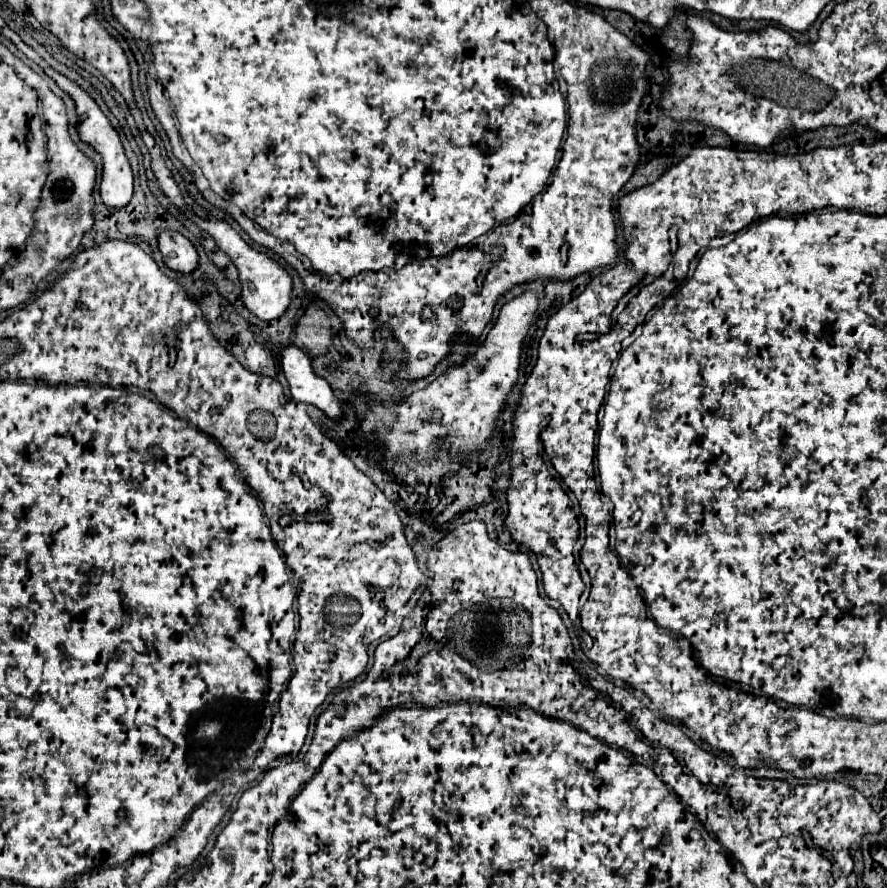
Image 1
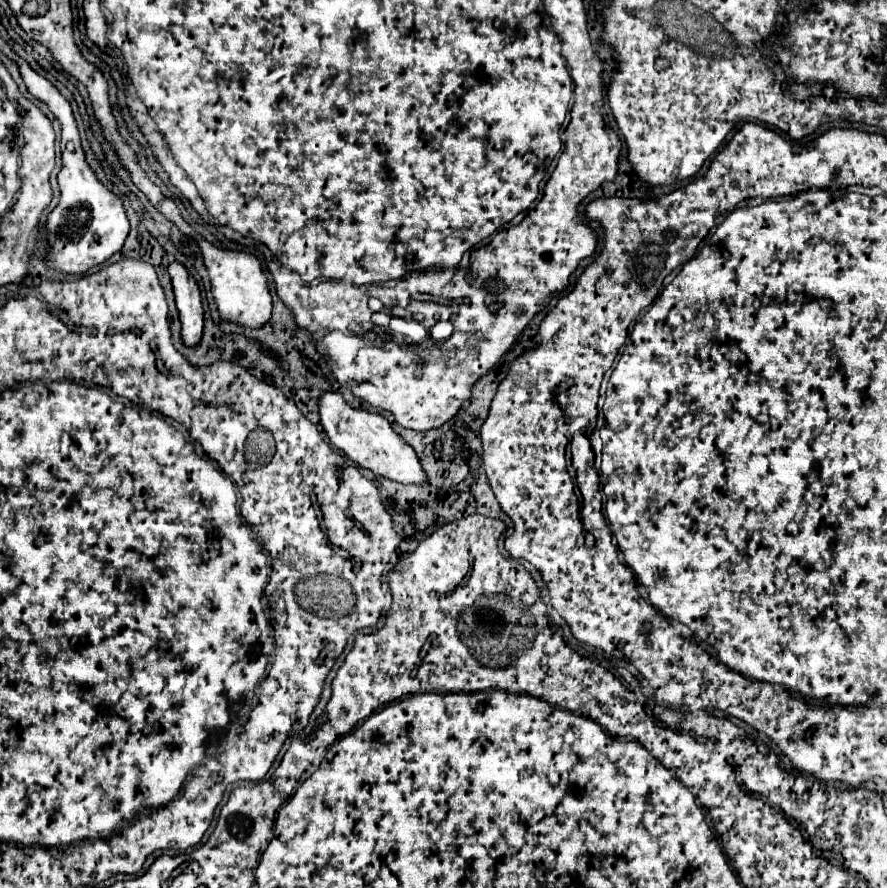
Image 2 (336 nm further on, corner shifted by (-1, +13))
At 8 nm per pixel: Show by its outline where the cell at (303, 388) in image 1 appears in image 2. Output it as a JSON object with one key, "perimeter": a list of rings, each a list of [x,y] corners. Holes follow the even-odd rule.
{"perimeter":[[[322,392],[318,408],[320,422],[330,442],[340,448],[354,464],[372,470],[376,476],[384,476],[402,484],[420,484],[426,480],[416,452],[402,440],[402,436],[390,426],[386,418],[362,408],[352,408],[340,392]]]}

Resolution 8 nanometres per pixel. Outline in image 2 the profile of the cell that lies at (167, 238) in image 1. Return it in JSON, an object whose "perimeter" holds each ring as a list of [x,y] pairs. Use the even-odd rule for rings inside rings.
{"perimeter":[[[172,262],[168,266],[168,274],[172,278],[176,306],[182,322],[182,338],[186,346],[194,346],[202,336],[202,298],[196,280],[188,274],[188,270],[180,262]]]}

